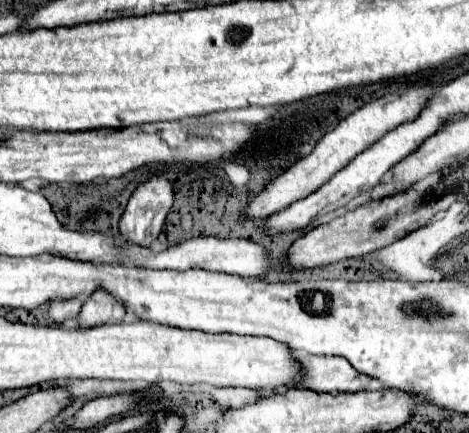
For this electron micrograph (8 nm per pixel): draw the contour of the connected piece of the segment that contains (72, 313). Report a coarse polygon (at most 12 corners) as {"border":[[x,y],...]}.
{"border":[[54,299],[50,319],[66,321],[80,313],[84,299]]}

